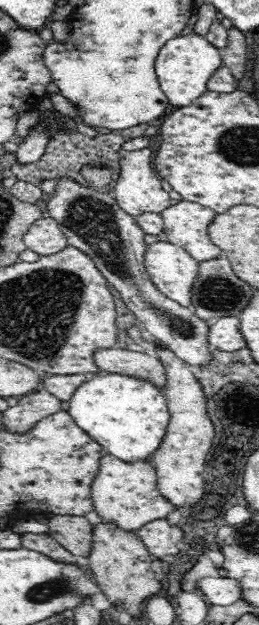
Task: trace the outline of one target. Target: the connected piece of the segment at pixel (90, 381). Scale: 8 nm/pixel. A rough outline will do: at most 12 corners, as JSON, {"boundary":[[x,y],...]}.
{"boundary":[[91,374],[68,413],[104,452],[149,458],[170,421],[164,391]]}

